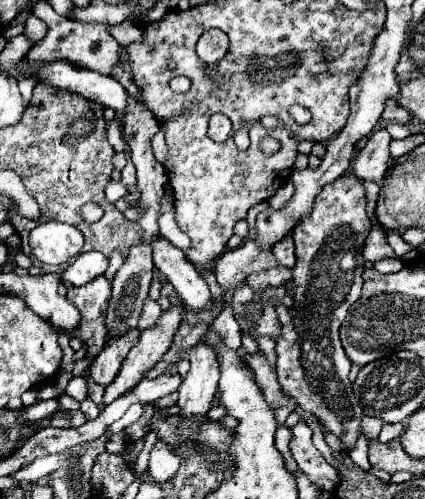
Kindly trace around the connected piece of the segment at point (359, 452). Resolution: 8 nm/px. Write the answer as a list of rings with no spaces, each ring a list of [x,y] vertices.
[[[361,435],[359,439],[357,439],[357,443],[355,443],[355,449],[351,449],[351,459],[353,459],[353,463],[355,465],[359,465],[361,469],[369,469],[371,465],[369,465],[369,459],[367,459],[367,449],[369,449],[369,439],[365,437],[365,435]]]

